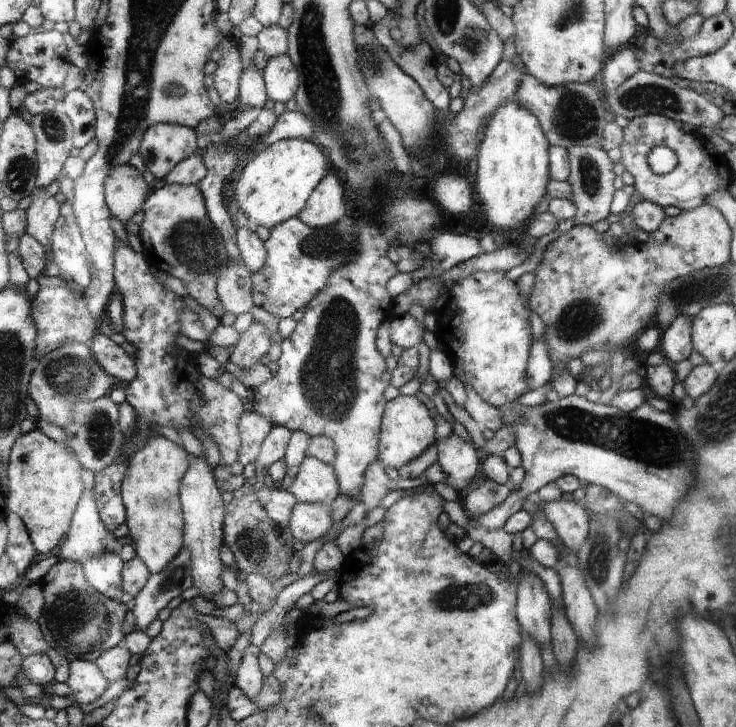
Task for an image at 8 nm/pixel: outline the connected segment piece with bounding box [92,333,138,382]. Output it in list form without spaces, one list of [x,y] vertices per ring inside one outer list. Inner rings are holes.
[[[96,333],[96,338],[92,340],[92,352],[103,369],[117,380],[132,382],[138,378],[136,376],[138,365],[134,358],[130,358],[121,346],[116,346],[110,337]]]

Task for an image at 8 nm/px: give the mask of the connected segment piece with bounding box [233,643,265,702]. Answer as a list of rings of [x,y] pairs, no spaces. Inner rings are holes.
[[[252,643],[243,650],[242,663],[235,673],[233,682],[252,702],[255,702],[256,696],[260,694],[265,677],[258,667],[260,652],[261,648]]]

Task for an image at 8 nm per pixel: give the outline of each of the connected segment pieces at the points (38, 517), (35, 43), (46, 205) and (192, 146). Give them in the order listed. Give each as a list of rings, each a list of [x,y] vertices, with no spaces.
[[[40,428],[23,433],[14,445],[10,458],[8,474],[11,485],[6,503],[12,512],[22,516],[30,528],[40,556],[48,554],[66,536],[66,530],[70,530],[70,518],[79,506],[82,494],[80,462],[69,448],[52,440]]]
[[[56,29],[35,31],[26,38],[12,40],[11,50],[7,56],[7,66],[17,75],[18,84],[38,82],[43,88],[62,86],[64,78],[66,78],[68,63],[65,35]]]
[[[38,188],[33,194],[33,202],[28,209],[29,225],[27,232],[36,238],[46,250],[50,246],[50,237],[55,230],[61,204],[50,196],[45,188]]]
[[[162,123],[146,128],[137,153],[155,177],[164,179],[172,172],[172,168],[197,152],[198,134],[195,129]]]

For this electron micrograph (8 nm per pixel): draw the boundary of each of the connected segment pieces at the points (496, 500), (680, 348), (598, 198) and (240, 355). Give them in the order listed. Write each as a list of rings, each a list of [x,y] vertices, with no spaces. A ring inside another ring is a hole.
[[[490,480],[460,498],[462,508],[469,518],[477,518],[498,506],[510,494],[506,484],[496,484]]]
[[[678,316],[663,331],[659,349],[672,366],[688,359],[694,350],[692,326],[693,318],[691,316]]]
[[[574,145],[567,149],[570,176],[568,182],[572,186],[572,198],[576,214],[573,216],[576,223],[592,225],[599,220],[606,220],[610,216],[610,204],[616,190],[614,186],[614,164],[608,153],[601,147]]]
[[[254,321],[248,330],[240,335],[238,344],[230,354],[229,361],[247,369],[256,366],[260,362],[260,358],[268,354],[271,346],[271,335],[266,330],[270,329]]]

